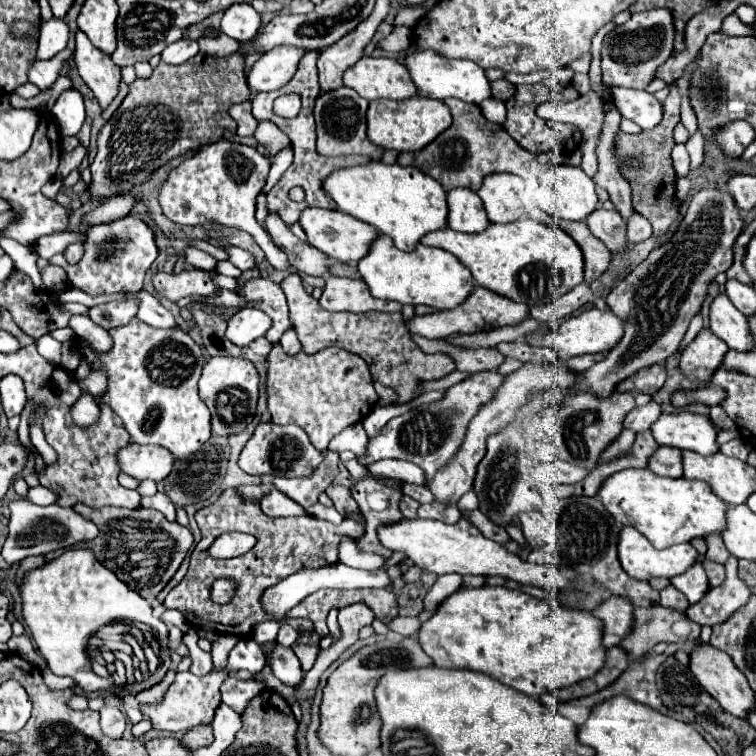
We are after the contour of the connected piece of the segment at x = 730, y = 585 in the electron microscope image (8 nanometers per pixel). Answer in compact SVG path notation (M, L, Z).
M729 556L725 562L725 582L717 588L711 588L709 594L697 606L689 606L687 616L699 626L717 626L725 622L737 608L741 608L753 590L745 586L737 576L737 558Z

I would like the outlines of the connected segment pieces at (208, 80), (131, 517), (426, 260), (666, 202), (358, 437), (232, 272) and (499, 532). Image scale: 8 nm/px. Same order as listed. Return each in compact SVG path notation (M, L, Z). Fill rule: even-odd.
M243 48L225 58L215 58L199 52L197 56L179 66L161 62L149 78L137 78L129 86L127 98L111 116L111 120L107 120L107 124L101 128L97 136L97 156L91 164L91 184L87 186L89 196L93 200L115 198L149 180L157 168L169 164L173 158L187 154L191 150L195 152L209 142L221 140L225 130L235 132L237 124L229 116L229 108L235 102L245 102L245 100L249 100L249 86L245 80Z
M77 504L73 508L83 518L89 518L99 526L99 538L87 542L85 548L89 548L107 570L111 570L121 582L139 592L143 598L155 598L169 584L193 546L191 530L177 522L167 522L157 510L121 510L111 506L87 508L85 504Z
M379 236L369 254L359 262L359 274L367 282L371 294L375 298L383 300L395 300L401 304L425 304L435 310L453 310L459 304L463 304L469 294L475 288L471 270L463 266L453 254L429 248L429 246L417 246L413 252L401 252L389 236Z
M671 86L671 94L663 104L665 114L659 126L643 130L641 134L625 134L625 132L617 134L617 156L621 158L621 170L633 190L633 208L651 222L653 236L665 234L671 222L677 218L677 208L673 208L677 176L671 166L671 150L675 146L673 128L679 124L679 106L681 106L679 90Z
M355 424L351 428L347 428L345 432L337 434L331 442L329 442L329 448L327 450L333 450L333 452L343 452L343 450L351 450L355 452L357 456L365 454L365 446L367 446L367 434L365 434L365 428L363 424Z
M222 260L217 262L216 269L218 270L219 273L229 276L232 278L238 278L241 276L241 271L235 267L231 262L228 260Z
M473 510L473 512L469 512L469 520L485 534L485 536L489 536L491 540L495 540L495 542L499 542L499 544L505 544L505 542L509 542L509 536L507 536L507 532L505 532L505 528L499 528L497 524L493 524L493 522L489 522L487 518L485 518L485 514L481 514L479 510Z

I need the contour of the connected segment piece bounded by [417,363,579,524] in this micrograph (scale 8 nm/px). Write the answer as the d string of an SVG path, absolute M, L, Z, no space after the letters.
M525 363L519 370L507 375L503 384L497 389L493 400L487 402L477 412L477 416L469 422L465 438L463 438L457 454L453 456L453 462L443 466L433 476L433 480L429 482L429 490L437 496L437 502L429 504L429 506L421 506L419 512L417 512L417 518L435 518L435 520L441 520L445 524L457 523L461 518L457 502L463 494L469 492L469 488L473 488L473 478L475 478L475 472L477 472L477 464L485 456L485 442L487 442L487 438L491 434L495 434L497 430L501 430L513 418L515 410L521 408L521 402L525 402L525 396L529 392L545 390L545 388L551 388L551 386L569 388L569 386L575 384L577 378L579 378L579 374L567 374L567 372L561 374L555 366L549 366L549 364L534 366L531 363Z

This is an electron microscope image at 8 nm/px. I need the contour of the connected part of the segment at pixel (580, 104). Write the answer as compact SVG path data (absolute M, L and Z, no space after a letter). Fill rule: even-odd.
M587 92L573 102L551 100L551 102L541 104L537 108L537 114L545 120L577 124L583 130L583 144L581 144L583 162L581 162L581 168L587 172L589 178L593 178L595 172L597 172L595 146L597 146L597 138L599 138L601 124L603 124L603 114L605 114L605 106L597 98L597 94Z

